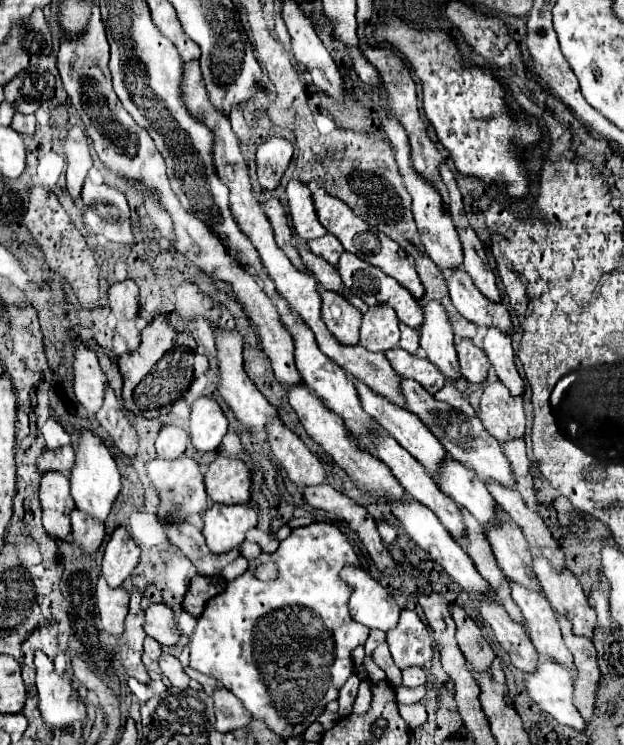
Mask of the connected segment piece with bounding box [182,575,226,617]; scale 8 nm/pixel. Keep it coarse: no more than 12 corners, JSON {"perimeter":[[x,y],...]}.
{"perimeter":[[196,575],[182,607],[200,617],[204,605],[222,593],[226,579]]}

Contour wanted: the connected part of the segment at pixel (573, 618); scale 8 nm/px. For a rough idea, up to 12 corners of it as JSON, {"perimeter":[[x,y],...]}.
{"perimeter":[[534,557],[552,609],[572,623],[574,635],[592,639],[596,613],[570,571],[554,571]]}

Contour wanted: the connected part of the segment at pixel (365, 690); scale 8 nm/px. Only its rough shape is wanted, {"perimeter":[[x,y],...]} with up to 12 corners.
{"perimeter":[[362,683],[352,711],[358,715],[370,711],[372,699],[368,683]]}

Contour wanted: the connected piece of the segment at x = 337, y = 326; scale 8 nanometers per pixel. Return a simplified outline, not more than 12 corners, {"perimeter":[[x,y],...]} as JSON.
{"perimeter":[[322,291],[322,319],[342,345],[356,345],[360,311]]}

